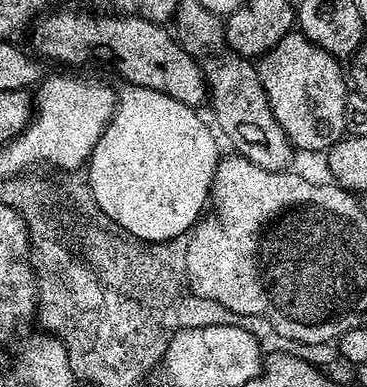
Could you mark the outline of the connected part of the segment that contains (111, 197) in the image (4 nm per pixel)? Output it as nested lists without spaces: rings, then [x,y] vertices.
[[[125,84],[123,88],[119,90],[114,115],[86,162],[86,180],[101,211],[130,231],[130,235],[143,241],[172,243],[175,237],[183,238],[191,230],[209,204],[212,176],[222,156],[221,150],[216,150],[217,134],[210,125],[208,130],[207,123],[193,106],[178,103],[178,99],[146,87]]]

